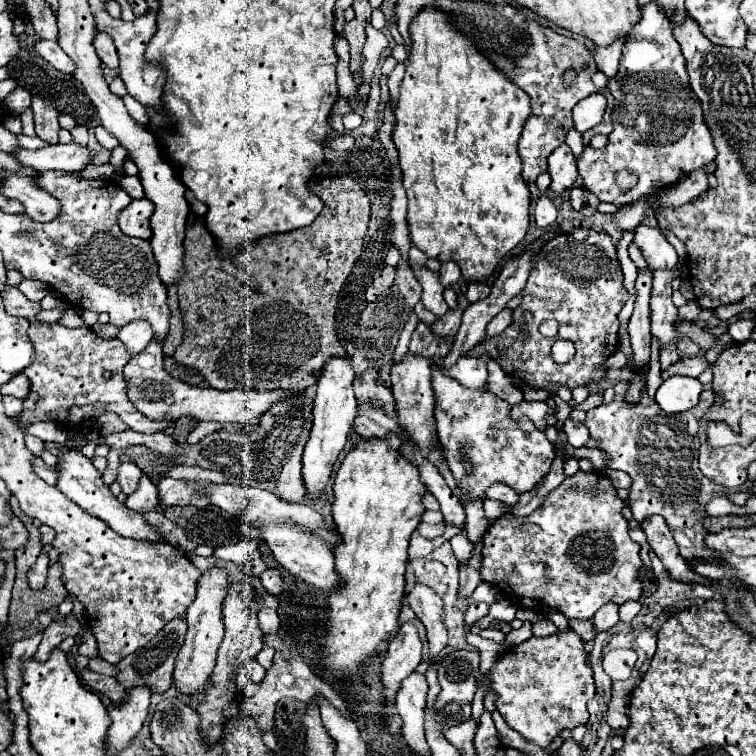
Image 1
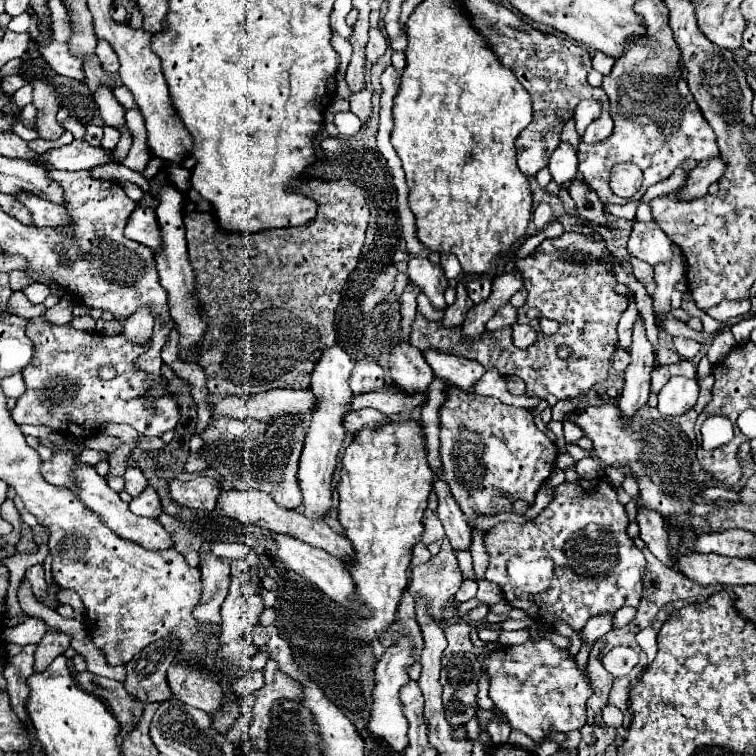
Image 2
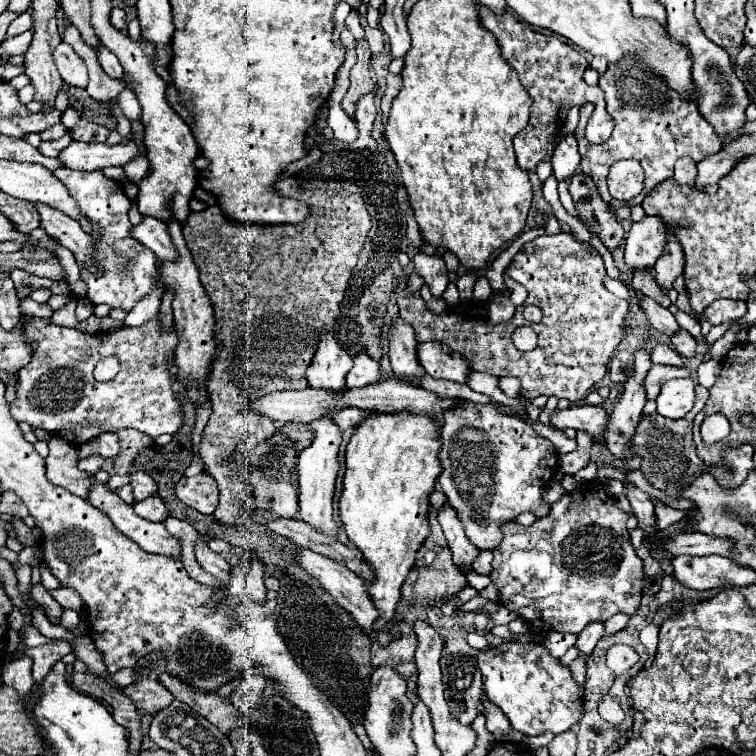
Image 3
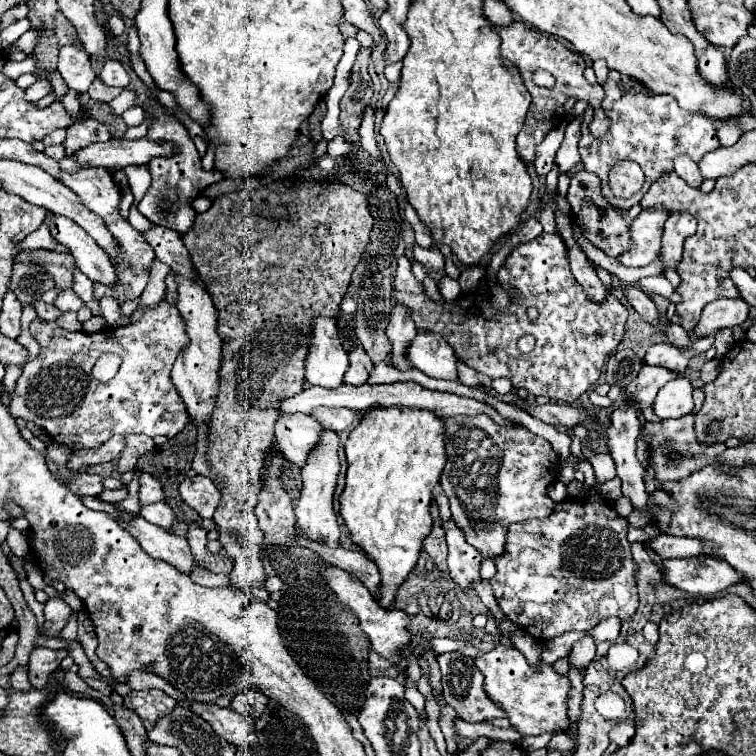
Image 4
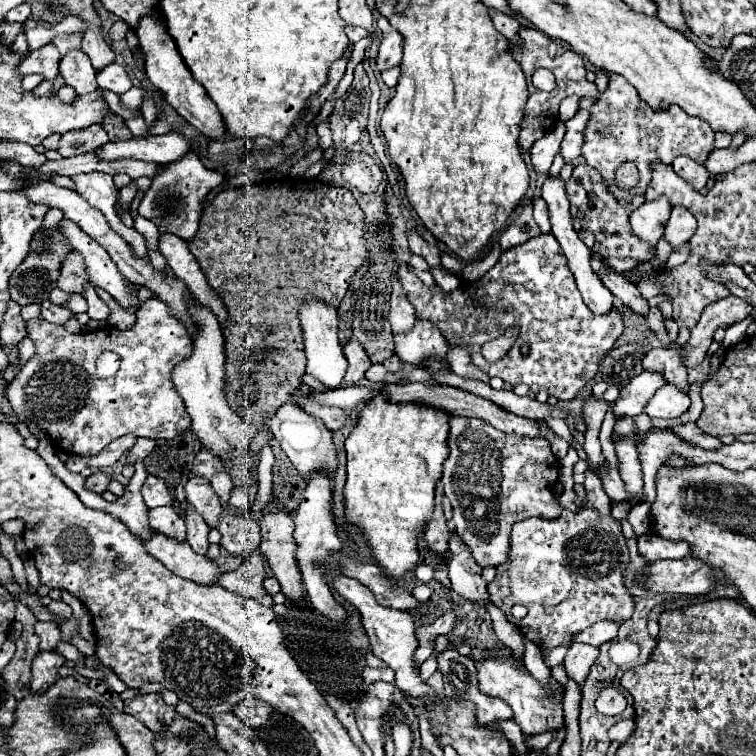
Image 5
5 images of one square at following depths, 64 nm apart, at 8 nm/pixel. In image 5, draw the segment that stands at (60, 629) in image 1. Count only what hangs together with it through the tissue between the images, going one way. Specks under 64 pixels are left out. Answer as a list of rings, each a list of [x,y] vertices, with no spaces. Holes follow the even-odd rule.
[[[38,652],[32,662],[32,692],[44,692],[58,676],[58,668],[64,664],[64,656],[58,652]]]

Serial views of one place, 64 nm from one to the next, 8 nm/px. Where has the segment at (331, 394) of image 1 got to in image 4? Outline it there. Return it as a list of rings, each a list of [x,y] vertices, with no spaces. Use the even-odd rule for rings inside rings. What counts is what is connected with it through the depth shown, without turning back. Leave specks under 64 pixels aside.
[[[318,316],[314,320],[314,332],[312,332],[312,344],[308,352],[308,362],[306,362],[306,380],[312,386],[322,386],[322,388],[338,388],[344,382],[344,374],[348,370],[348,352],[342,348],[342,342],[336,332],[336,322],[330,318]],[[324,428],[322,436],[316,444],[316,448],[312,448],[312,452],[308,454],[306,464],[302,466],[302,494],[298,498],[298,504],[294,508],[296,518],[298,518],[298,528],[312,540],[322,540],[328,546],[338,546],[338,538],[340,538],[340,530],[338,530],[338,522],[336,522],[336,514],[332,510],[332,496],[334,496],[334,488],[336,488],[336,474],[340,472],[340,462],[338,462],[338,446],[340,446],[340,438],[334,430]]]

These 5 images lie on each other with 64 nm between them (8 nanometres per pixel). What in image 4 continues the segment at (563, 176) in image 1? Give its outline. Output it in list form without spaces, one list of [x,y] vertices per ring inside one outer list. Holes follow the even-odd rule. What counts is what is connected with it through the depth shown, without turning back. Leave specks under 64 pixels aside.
[[[576,118],[574,122],[570,122],[566,126],[566,134],[564,134],[564,142],[556,152],[556,166],[560,170],[560,174],[570,174],[576,164],[580,162],[580,152],[578,152],[578,140],[580,140],[580,122],[582,118]]]

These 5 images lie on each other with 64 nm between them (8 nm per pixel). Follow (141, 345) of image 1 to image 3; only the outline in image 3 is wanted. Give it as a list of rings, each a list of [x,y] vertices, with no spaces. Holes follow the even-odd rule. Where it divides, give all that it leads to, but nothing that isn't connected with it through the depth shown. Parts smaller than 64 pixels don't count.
[[[160,280],[160,282],[158,282],[158,290],[152,292],[150,296],[142,298],[142,300],[128,312],[128,316],[126,316],[126,320],[124,320],[124,326],[128,326],[128,328],[138,328],[138,326],[146,324],[150,318],[154,318],[154,316],[158,314],[158,306],[160,306],[160,298],[162,298],[162,292],[164,292],[164,290],[166,290],[166,288],[164,288],[164,284],[162,284],[162,280]]]

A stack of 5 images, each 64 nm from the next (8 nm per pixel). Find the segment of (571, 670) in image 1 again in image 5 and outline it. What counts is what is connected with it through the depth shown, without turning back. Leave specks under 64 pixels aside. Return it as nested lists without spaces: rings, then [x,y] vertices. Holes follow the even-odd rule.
[[[490,656],[486,660],[476,660],[480,690],[492,698],[504,700],[514,716],[512,720],[522,728],[524,734],[542,734],[556,732],[564,728],[564,710],[562,710],[562,684],[550,678],[550,690],[544,690],[540,682],[526,670],[522,660],[512,660],[506,656]]]

